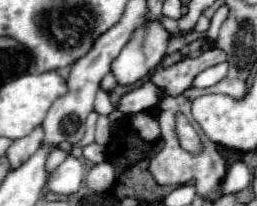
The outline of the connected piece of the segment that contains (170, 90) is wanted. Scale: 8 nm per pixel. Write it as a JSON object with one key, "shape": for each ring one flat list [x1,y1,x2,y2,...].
{"shape":[[213,48,213,50,203,52,203,54,197,56,197,58,185,58,185,60,177,62,177,64,165,68,165,70,153,72,151,82,157,84,157,86,161,86,161,88,165,88,167,94,177,96,177,94,185,92,185,90,191,86,193,78,195,78,199,72,203,72,203,70,215,66,215,64,221,64,221,62,225,62,225,60,227,60,227,54,225,54,223,50]]}

